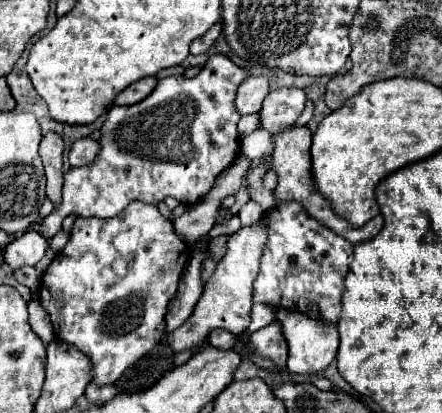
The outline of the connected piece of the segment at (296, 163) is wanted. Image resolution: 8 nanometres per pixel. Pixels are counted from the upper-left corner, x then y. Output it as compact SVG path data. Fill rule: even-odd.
M288 127L284 129L282 133L276 133L274 135L274 171L278 173L278 187L274 189L276 193L276 205L278 207L280 203L286 203L286 201L298 201L304 205L306 213L314 219L318 219L322 225L334 229L338 235L342 235L344 239L348 239L350 243L364 243L372 237L376 237L384 225L384 219L382 215L376 215L374 219L370 219L368 223L364 223L362 227L352 227L344 217L338 217L334 211L332 211L332 205L328 203L328 199L318 193L318 189L314 187L314 177L312 177L312 163L310 163L310 145L312 145L312 133L308 127Z

